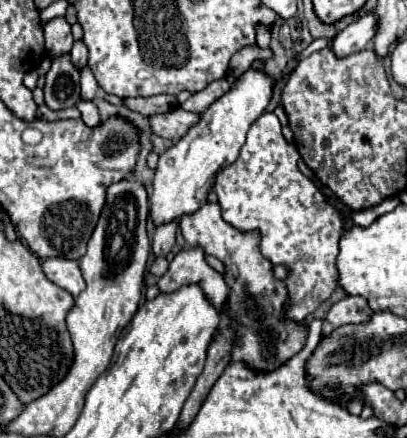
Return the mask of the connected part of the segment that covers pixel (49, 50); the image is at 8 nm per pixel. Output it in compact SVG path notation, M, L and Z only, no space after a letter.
M54 18L44 24L44 50L50 58L60 58L72 50L70 24L64 18Z

